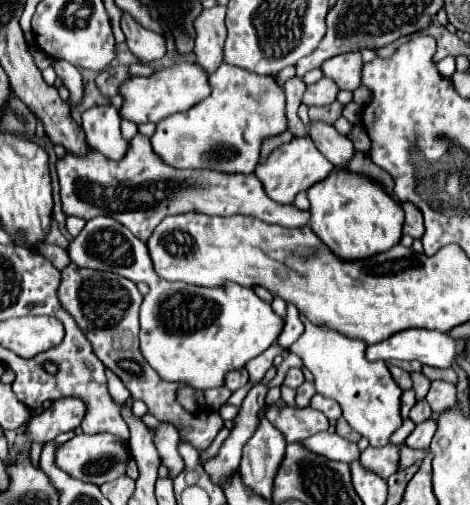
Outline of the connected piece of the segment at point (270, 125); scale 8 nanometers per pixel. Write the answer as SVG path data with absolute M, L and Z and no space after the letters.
M222 63L212 75L210 75L210 87L212 93L194 105L188 111L176 113L168 119L162 119L156 127L156 133L152 135L152 147L160 155L164 163L170 163L172 167L184 167L184 169L198 169L198 167L214 167L218 171L234 171L234 173L252 173L254 163L260 159L262 143L268 137L280 135L288 129L286 119L286 101L284 91L276 85L272 77L264 77L228 63Z

